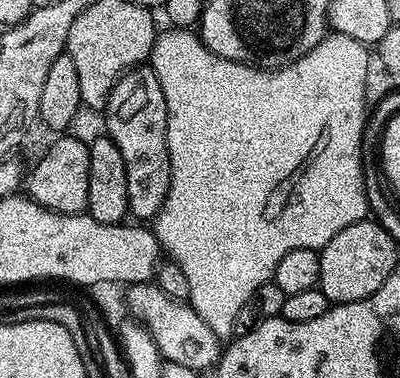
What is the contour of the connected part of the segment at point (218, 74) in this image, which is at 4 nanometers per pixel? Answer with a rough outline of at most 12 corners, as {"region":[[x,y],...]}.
{"region":[[155,35],[152,221],[219,338],[367,219],[372,52],[267,70]]}

